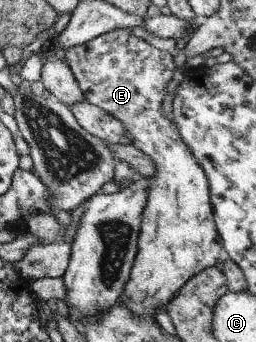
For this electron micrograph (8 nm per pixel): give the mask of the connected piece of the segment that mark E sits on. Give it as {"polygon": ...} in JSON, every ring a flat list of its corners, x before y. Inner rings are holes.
{"polygon":[[118,29,57,54,70,69,85,102,117,120,129,136,130,144,144,153,153,164,154,174,146,178,150,187,147,189,145,207,141,212,137,253,123,293,117,301,118,304,125,304,136,316,149,314,153,317,154,307,162,306,165,309,168,301,190,277,208,267,218,266,224,255,221,239,218,238,213,223,205,172,182,142,177,128,173,125,174,121,166,119,162,112,162,100,166,90,173,84,173,53,159,51,146,41,129,35,129,30]]}

